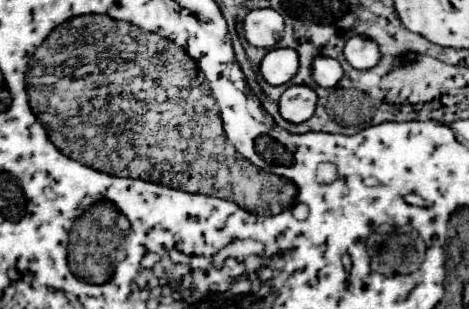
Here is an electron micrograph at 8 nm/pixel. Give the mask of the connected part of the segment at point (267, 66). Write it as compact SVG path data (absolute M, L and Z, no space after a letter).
M271 49L261 61L261 75L269 85L283 85L293 79L299 69L299 57L293 49Z

